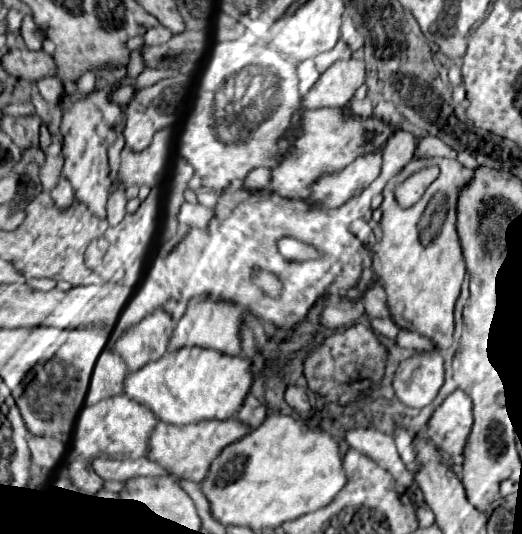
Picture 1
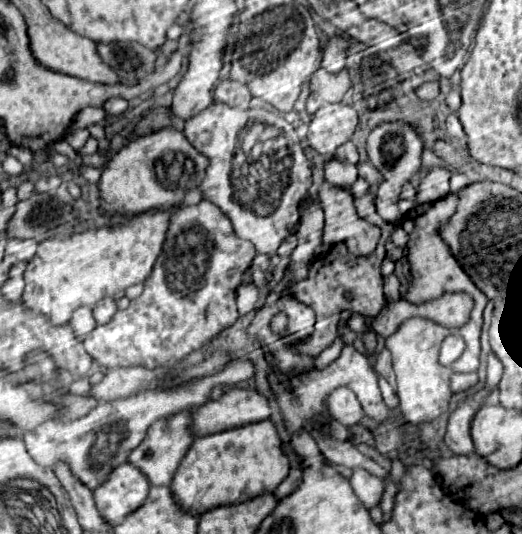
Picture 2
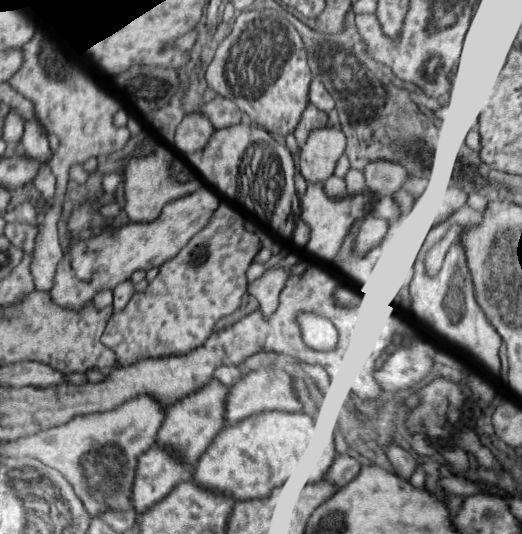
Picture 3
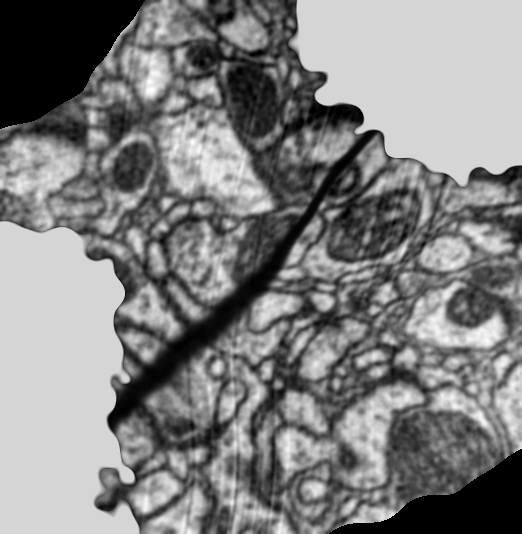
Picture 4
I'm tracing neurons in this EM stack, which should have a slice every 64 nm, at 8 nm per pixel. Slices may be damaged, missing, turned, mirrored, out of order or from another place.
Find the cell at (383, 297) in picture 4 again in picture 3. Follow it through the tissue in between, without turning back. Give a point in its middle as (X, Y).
(334, 186)

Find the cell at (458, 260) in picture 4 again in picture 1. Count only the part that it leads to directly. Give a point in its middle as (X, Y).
(334, 88)

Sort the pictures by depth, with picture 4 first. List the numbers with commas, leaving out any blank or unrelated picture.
4, 2, 3, 1

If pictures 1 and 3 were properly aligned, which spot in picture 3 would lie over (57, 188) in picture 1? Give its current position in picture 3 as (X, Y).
(55, 281)

